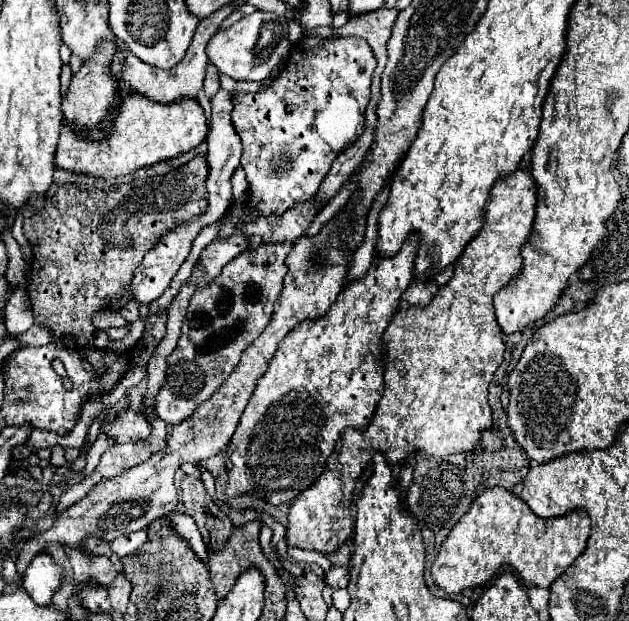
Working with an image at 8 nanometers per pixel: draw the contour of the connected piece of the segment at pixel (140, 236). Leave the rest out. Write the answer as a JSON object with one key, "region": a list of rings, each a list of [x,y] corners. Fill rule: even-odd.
{"region":[[[198,154],[194,156],[190,162],[182,164],[180,168],[174,168],[162,176],[154,176],[154,178],[138,178],[138,180],[132,180],[132,182],[126,182],[126,184],[120,184],[118,188],[106,188],[106,190],[100,190],[100,188],[80,188],[78,184],[62,184],[54,194],[48,194],[44,198],[44,206],[40,210],[36,210],[32,204],[28,204],[22,214],[24,214],[24,236],[28,238],[28,242],[32,244],[32,252],[34,252],[34,260],[30,264],[30,284],[28,284],[28,298],[30,298],[30,304],[32,304],[32,312],[34,312],[34,320],[36,324],[46,324],[50,326],[56,336],[72,336],[76,340],[76,344],[80,348],[86,348],[86,346],[92,346],[94,344],[94,334],[96,334],[96,326],[92,322],[94,314],[104,309],[120,310],[126,306],[126,302],[130,300],[130,280],[132,280],[132,272],[136,270],[136,266],[140,264],[142,256],[152,250],[160,238],[168,232],[172,232],[174,228],[178,228],[180,224],[184,224],[186,220],[192,220],[196,216],[202,216],[208,208],[208,192],[206,192],[206,180],[208,180],[208,162],[206,162],[206,156],[204,154]]]}

